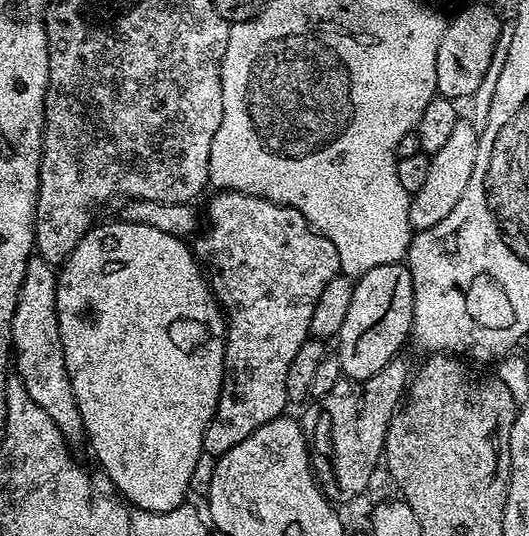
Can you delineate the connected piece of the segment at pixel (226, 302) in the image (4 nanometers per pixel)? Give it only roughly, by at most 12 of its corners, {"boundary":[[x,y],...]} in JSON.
{"boundary":[[222,189],[192,243],[226,321],[203,452],[288,407],[340,274],[296,209]]}

